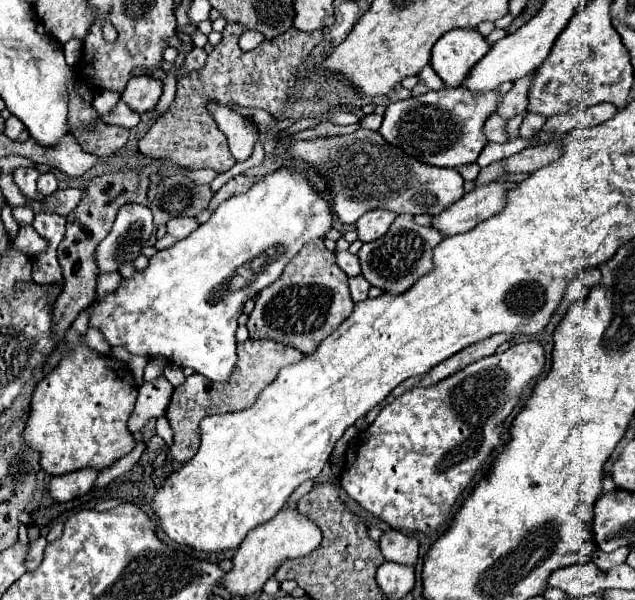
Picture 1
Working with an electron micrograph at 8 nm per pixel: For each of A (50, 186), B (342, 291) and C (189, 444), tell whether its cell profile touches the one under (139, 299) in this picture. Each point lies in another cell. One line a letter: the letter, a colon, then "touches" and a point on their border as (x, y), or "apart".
A: apart
B: touches (287, 263)
C: touches (231, 373)

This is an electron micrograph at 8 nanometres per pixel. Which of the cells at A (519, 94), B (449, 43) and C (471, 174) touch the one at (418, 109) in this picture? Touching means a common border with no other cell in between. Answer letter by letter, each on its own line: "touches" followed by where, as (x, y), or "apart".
A: touches (497, 103)
B: touches (453, 87)
C: touches (465, 164)

